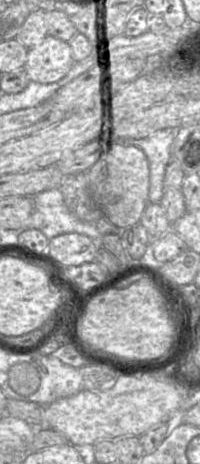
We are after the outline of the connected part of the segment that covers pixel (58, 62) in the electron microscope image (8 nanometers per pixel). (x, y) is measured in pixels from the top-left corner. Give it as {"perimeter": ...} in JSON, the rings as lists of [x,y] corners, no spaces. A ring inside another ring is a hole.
{"perimeter":[[[48,35],[27,48],[24,71],[30,82],[48,84],[62,79],[74,62],[69,44]]]}

